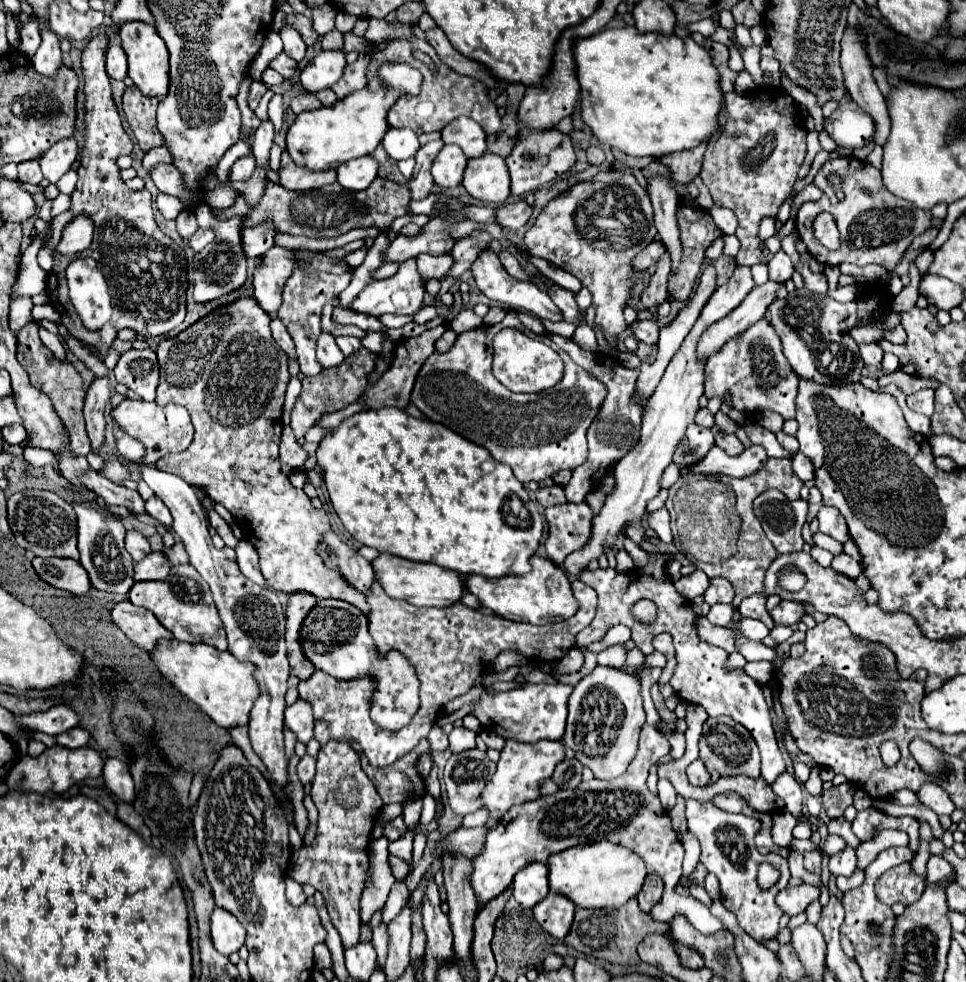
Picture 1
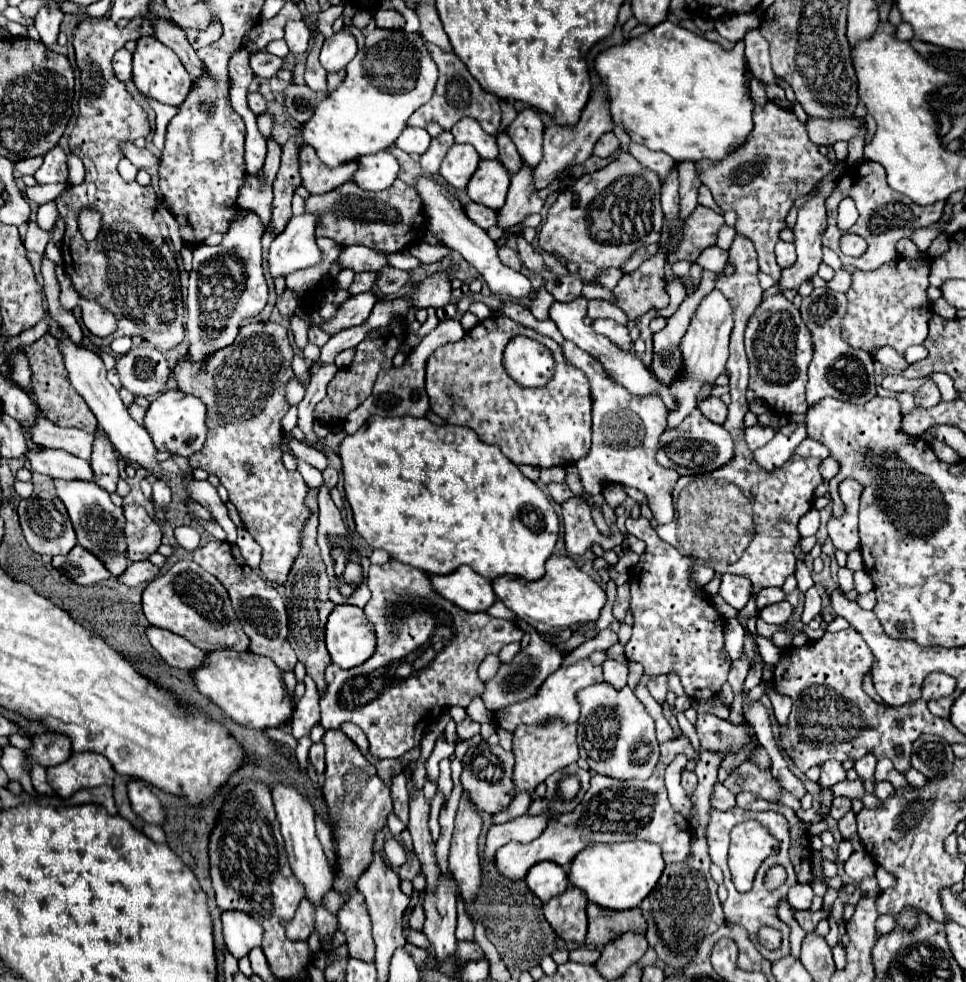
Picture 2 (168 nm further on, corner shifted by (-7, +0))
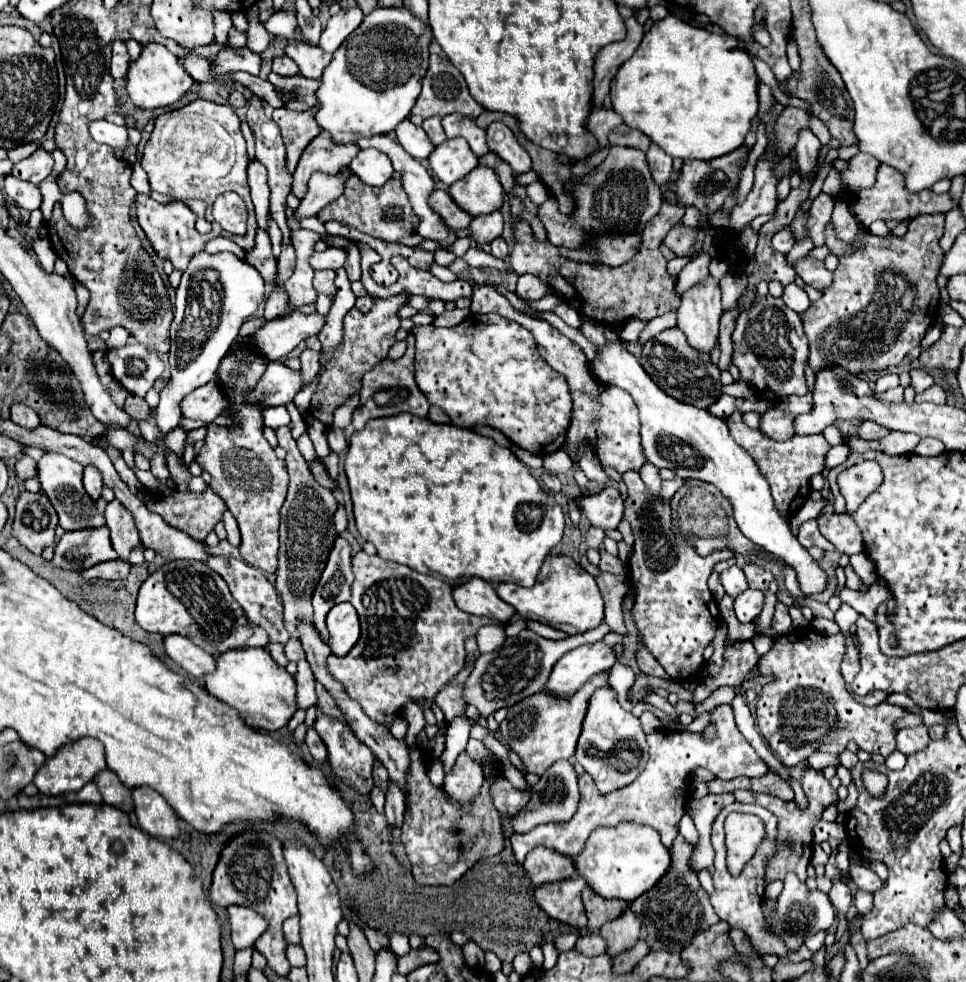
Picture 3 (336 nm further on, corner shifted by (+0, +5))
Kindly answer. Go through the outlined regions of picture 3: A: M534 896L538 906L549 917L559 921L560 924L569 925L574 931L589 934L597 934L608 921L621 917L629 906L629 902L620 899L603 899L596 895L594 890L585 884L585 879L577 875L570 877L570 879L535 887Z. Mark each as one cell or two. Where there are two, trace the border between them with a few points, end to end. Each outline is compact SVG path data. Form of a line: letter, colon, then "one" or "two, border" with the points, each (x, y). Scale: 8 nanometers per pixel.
A: two, border (585, 884), (581, 890), (580, 898), (586, 916), (586, 931)

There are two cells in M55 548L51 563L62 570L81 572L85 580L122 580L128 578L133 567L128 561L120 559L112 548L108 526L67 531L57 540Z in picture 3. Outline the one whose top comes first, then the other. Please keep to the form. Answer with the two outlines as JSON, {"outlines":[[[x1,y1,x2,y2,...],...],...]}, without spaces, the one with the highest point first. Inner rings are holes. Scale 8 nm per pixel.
{"outlines":[[[108,526,67,531,55,548,51,563,62,570,81,572,119,558,112,548]],[[117,558,113,559,113,561,105,561,99,565,93,565,85,571,81,571,81,577,84,577,85,580,122,580,128,578,132,567,128,561]]]}

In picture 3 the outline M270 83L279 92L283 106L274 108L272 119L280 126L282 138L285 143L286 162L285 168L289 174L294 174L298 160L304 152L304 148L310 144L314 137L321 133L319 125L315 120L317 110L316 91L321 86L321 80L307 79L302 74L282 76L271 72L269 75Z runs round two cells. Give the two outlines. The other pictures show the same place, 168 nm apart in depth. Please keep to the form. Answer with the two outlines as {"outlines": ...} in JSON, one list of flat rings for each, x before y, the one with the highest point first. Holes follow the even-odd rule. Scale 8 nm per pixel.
{"outlines":[[[274,72,270,73,268,80,281,95,284,108,302,112,317,106,315,94,321,80,307,79,302,74,282,76]],[[283,106,274,108,272,119,281,129,286,151,285,168,289,174,294,174,304,148,321,133,315,120,316,110,317,106,302,112]]]}

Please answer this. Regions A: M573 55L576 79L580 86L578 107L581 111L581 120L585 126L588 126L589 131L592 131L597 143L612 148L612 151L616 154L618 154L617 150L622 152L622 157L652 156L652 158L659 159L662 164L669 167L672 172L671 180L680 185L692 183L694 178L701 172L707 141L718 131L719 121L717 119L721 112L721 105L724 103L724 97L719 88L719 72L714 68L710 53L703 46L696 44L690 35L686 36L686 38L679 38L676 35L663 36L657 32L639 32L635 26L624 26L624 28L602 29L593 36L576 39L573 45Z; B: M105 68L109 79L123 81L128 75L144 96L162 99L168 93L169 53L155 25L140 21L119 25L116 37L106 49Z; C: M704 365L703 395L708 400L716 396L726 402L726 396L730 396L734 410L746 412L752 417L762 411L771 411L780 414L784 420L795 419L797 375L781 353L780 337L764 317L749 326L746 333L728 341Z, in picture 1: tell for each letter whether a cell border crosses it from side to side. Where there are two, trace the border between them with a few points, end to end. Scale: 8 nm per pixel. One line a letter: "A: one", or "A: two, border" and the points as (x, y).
A: two, border (707, 140), (704, 139), (693, 147), (672, 151), (658, 158)
B: two, border (117, 37), (125, 53), (127, 74)
C: one

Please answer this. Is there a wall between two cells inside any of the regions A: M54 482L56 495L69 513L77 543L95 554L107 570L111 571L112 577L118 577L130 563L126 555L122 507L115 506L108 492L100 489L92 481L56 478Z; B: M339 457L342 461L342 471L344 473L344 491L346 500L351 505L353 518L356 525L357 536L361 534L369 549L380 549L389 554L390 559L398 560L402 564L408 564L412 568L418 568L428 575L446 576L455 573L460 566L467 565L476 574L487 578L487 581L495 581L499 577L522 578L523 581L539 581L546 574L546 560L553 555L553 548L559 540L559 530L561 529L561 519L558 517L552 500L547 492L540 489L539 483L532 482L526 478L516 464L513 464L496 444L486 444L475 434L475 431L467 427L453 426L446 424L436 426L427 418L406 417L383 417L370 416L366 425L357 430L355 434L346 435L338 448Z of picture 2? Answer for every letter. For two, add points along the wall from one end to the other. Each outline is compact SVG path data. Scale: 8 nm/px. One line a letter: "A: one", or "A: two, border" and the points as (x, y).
A: one
B: one

